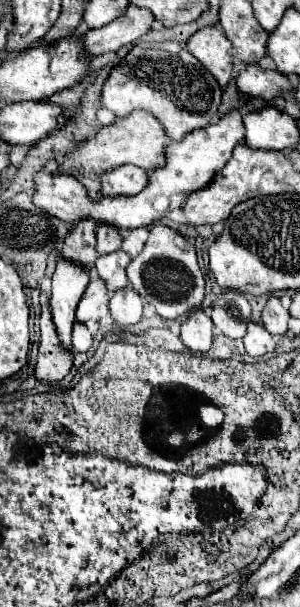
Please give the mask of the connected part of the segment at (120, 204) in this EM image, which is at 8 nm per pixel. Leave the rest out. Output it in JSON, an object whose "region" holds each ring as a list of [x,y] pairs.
{"region":[[[234,110],[234,112],[228,112],[226,116],[222,116],[216,124],[198,128],[198,130],[186,134],[186,138],[172,142],[166,148],[164,166],[150,172],[146,188],[134,196],[114,196],[114,198],[100,196],[98,200],[92,200],[88,196],[86,188],[76,178],[66,176],[66,174],[52,176],[52,174],[38,172],[34,178],[36,190],[34,190],[32,200],[38,208],[46,210],[50,216],[56,216],[70,224],[80,222],[80,220],[96,220],[96,222],[108,222],[110,226],[114,226],[118,230],[148,226],[156,220],[164,218],[168,212],[180,208],[194,190],[200,190],[202,186],[206,186],[212,180],[212,176],[218,170],[222,170],[222,166],[230,160],[234,146],[240,144],[242,140],[244,140],[242,116],[238,110]]]}

